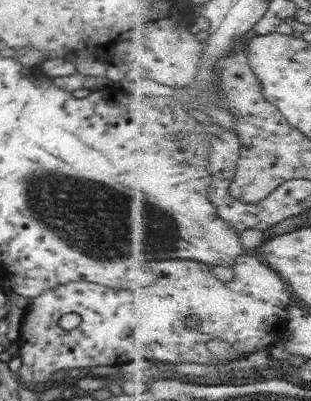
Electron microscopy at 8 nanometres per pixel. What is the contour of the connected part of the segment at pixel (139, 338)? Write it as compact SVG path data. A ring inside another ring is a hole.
M250 252L240 257L234 266L232 281L220 280L208 263L180 258L152 261L149 267L151 278L158 276L158 282L146 282L146 286L124 286L124 290L112 290L110 286L89 281L72 281L53 286L31 299L26 307L18 338L22 367L16 374L25 382L39 385L52 380L58 370L106 369L136 360L154 360L164 367L179 363L211 365L216 358L208 348L208 342L214 338L226 340L239 352L244 352L245 356L269 350L289 331L288 310L294 304L294 296L278 271L266 266L265 259L258 256L258 252ZM68 312L76 312L81 316L80 325L72 330L64 330L58 325L58 320ZM190 316L201 320L198 329L188 328Z

